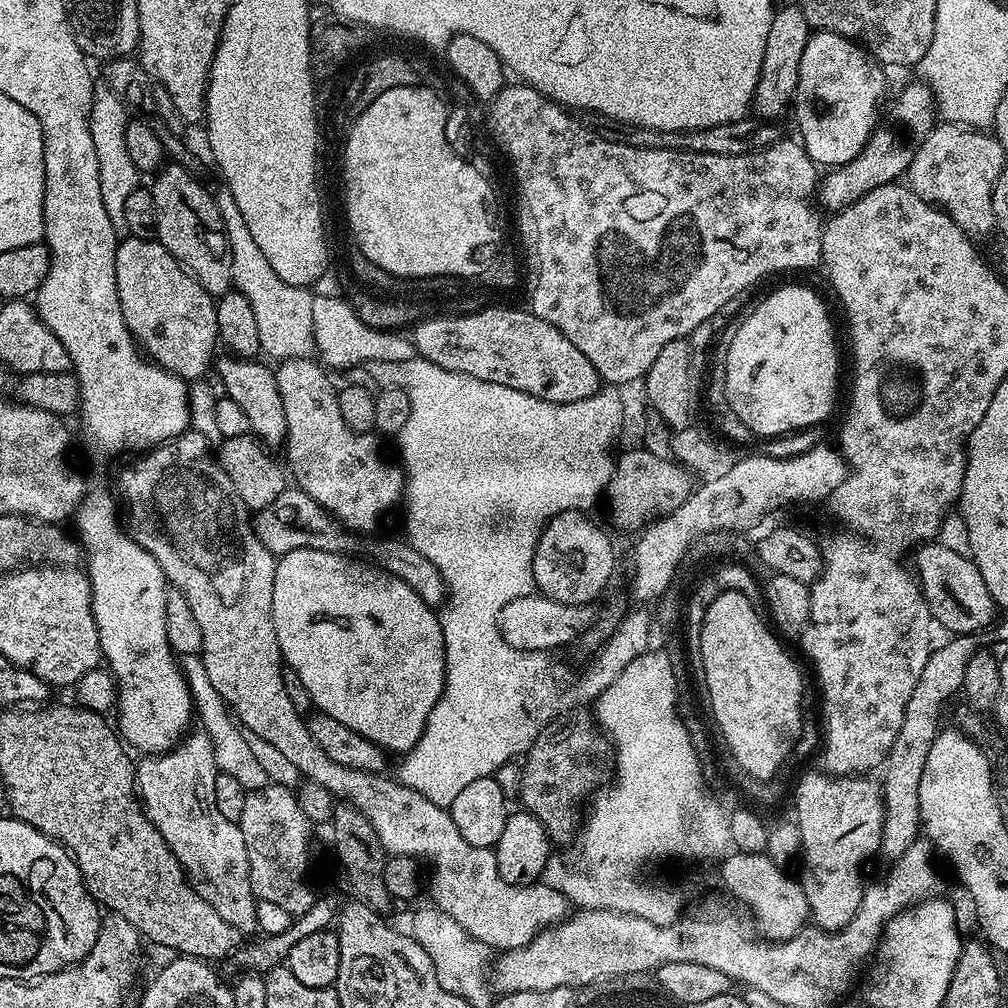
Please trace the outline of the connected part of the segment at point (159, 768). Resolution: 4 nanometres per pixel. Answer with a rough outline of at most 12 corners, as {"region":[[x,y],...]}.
{"region":[[207,732],[136,764],[138,799],[196,893],[239,932],[257,899],[215,806]]}

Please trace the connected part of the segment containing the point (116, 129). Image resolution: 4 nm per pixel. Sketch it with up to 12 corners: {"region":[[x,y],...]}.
{"region":[[93,87],[90,134],[102,202],[127,233],[126,198],[142,174],[126,150],[128,107]]}

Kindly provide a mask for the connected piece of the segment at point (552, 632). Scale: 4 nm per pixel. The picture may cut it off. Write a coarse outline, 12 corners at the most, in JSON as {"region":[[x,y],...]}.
{"region":[[543,594],[514,598],[500,613],[510,646],[551,653],[592,627],[592,604]]}

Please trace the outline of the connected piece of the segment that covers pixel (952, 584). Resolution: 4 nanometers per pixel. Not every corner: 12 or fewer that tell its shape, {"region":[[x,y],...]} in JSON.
{"region":[[919,545],[914,572],[933,621],[981,632],[998,609],[971,556]]}

